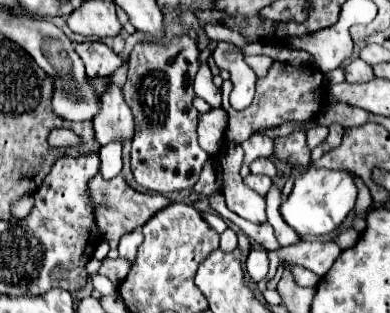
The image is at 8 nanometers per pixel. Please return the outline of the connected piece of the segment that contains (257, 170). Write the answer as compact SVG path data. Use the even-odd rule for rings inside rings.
M257 158L251 166L251 172L253 174L265 174L265 176L275 176L275 164L273 164L273 160L271 158Z

